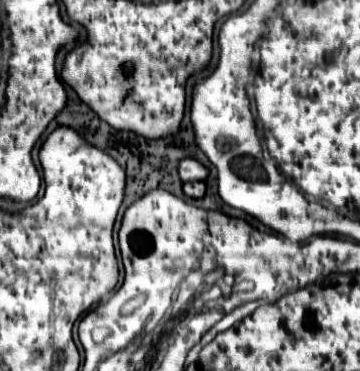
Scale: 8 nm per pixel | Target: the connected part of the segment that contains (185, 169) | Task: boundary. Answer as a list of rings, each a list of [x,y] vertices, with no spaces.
[[[183,159],[179,165],[179,177],[181,181],[205,181],[209,177],[209,169],[195,159]]]

